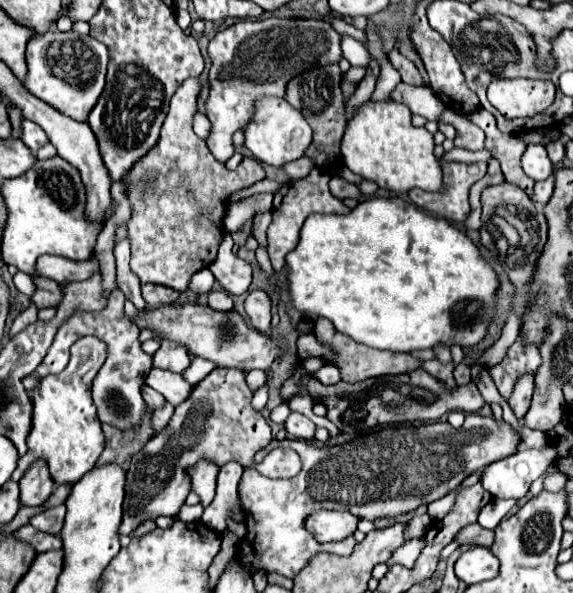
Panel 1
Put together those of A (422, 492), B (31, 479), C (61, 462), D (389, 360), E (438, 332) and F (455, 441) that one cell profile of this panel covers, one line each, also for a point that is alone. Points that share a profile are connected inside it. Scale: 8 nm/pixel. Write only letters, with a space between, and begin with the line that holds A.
A F
B
C
D
E

